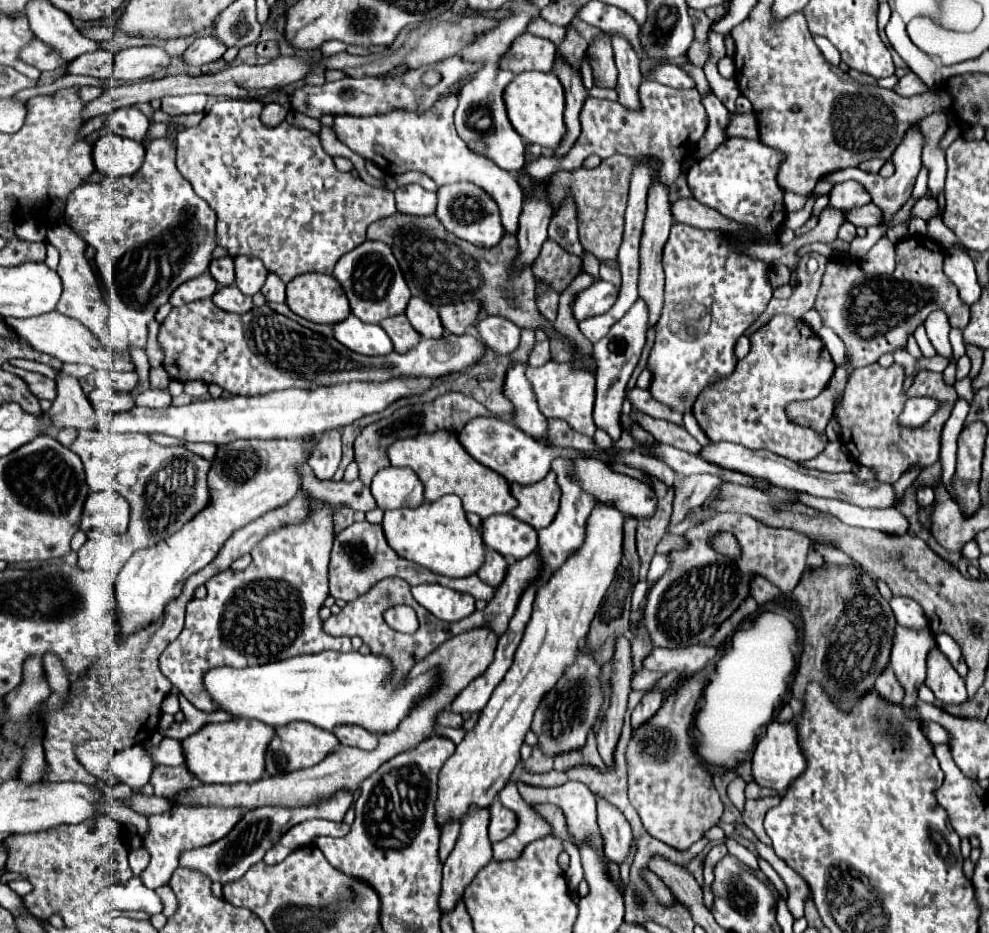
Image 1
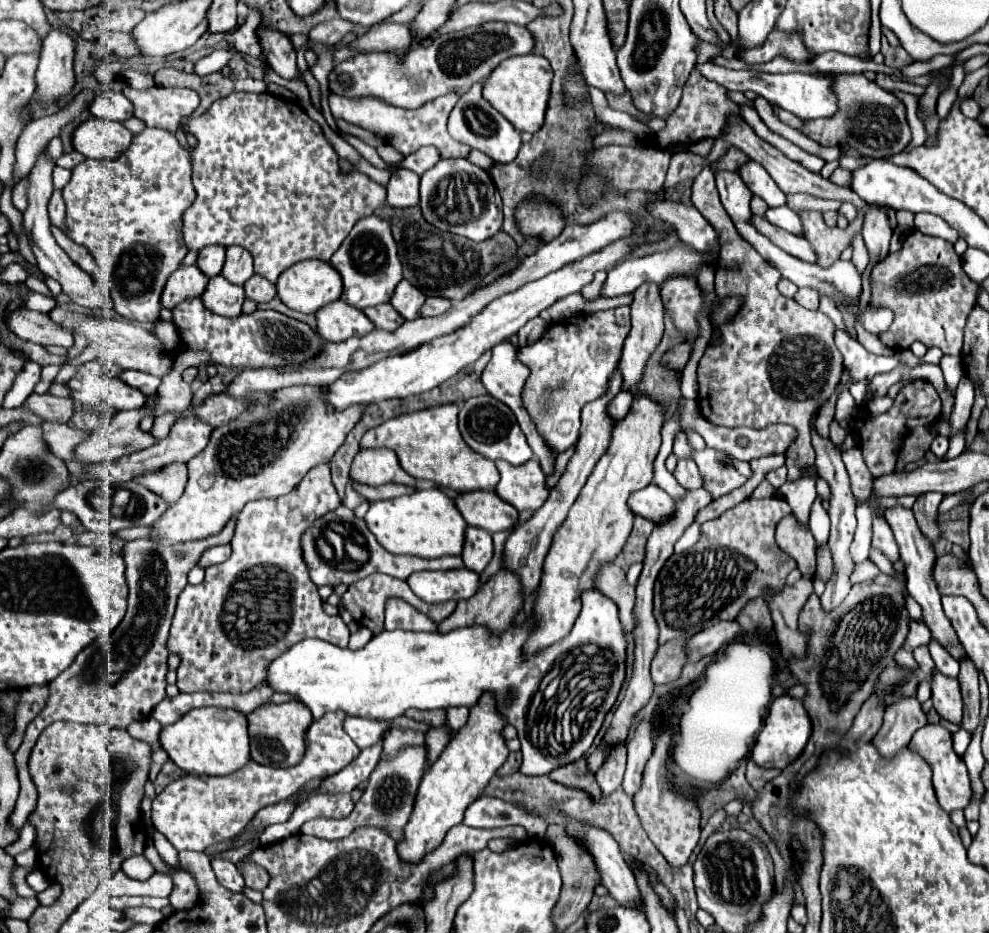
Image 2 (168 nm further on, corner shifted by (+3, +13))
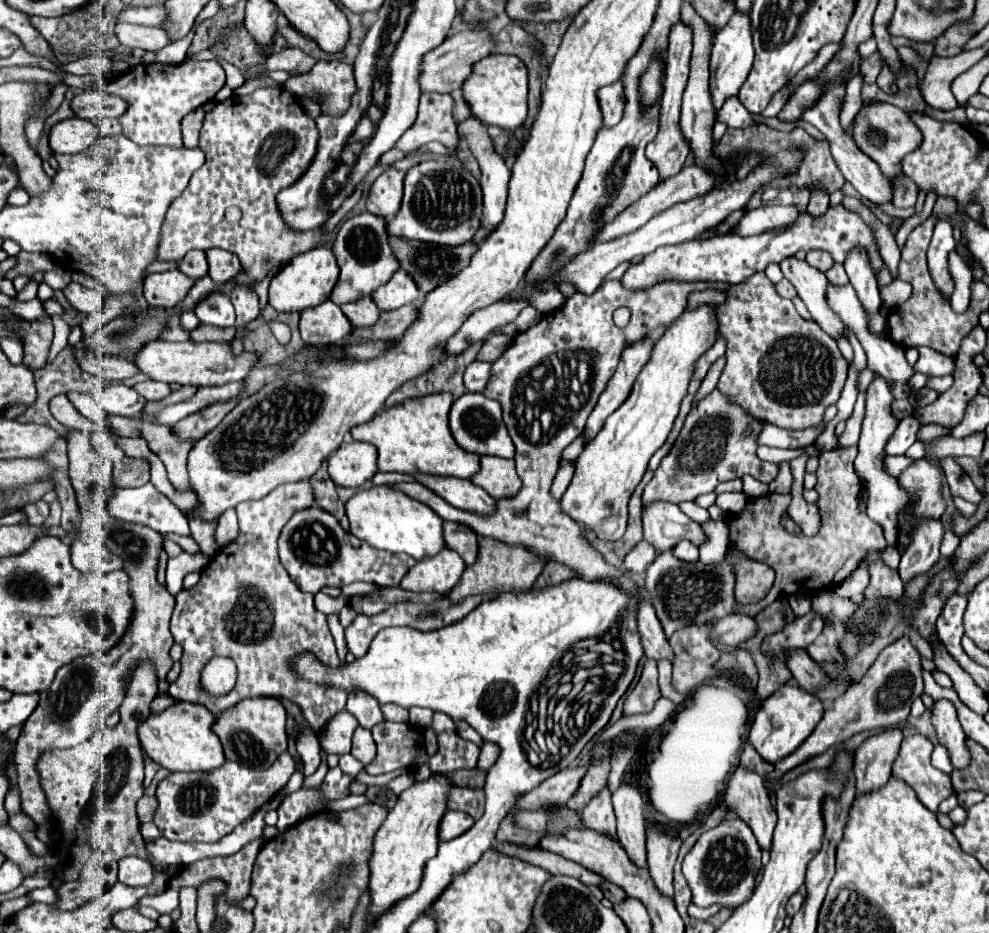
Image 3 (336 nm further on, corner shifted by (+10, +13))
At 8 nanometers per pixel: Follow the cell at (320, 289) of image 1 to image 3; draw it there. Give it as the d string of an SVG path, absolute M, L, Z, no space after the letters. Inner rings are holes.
M323 244L289 260L269 284L269 304L279 312L301 312L309 306L325 302L339 278L339 266L331 252L331 244Z

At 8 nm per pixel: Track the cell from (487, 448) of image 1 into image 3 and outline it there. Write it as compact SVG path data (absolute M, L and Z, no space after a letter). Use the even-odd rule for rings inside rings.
M465 392L451 406L449 426L451 426L451 434L457 440L457 444L467 452L473 452L479 456L487 456L487 454L489 456L501 456L501 458L513 458L515 456L513 440L511 440L507 426L501 418L501 406L497 400L491 400L483 394Z

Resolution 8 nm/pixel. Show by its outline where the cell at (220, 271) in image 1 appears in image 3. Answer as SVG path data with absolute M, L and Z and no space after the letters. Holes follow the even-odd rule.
M187 252L185 258L179 262L179 270L193 280L199 280L207 274L207 256L205 252Z

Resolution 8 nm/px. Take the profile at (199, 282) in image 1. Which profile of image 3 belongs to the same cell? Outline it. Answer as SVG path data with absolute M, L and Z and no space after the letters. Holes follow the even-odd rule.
M179 268L161 274L149 274L145 278L143 296L153 308L173 310L181 300L185 300L193 284L195 282L189 280L189 276L185 276Z

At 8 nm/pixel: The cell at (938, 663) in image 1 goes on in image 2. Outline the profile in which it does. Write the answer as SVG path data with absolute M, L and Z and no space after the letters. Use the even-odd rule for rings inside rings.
M940 672L932 678L932 702L940 718L950 724L962 724L962 696L956 678L948 678Z

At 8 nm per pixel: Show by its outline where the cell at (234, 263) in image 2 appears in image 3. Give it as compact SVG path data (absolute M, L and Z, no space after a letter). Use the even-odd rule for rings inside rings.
M211 248L207 252L209 276L215 284L227 284L241 272L241 262L233 252L225 252L221 248Z

